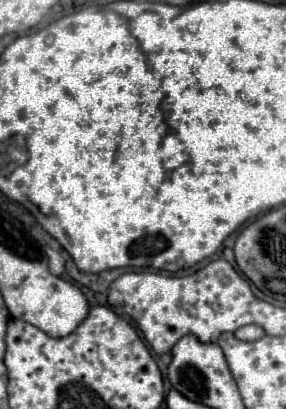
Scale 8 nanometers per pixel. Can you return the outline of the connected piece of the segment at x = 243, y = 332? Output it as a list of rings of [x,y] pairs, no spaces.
[[[245,325],[245,327],[235,331],[235,337],[241,339],[241,341],[257,341],[263,335],[265,335],[265,331],[259,325]]]

